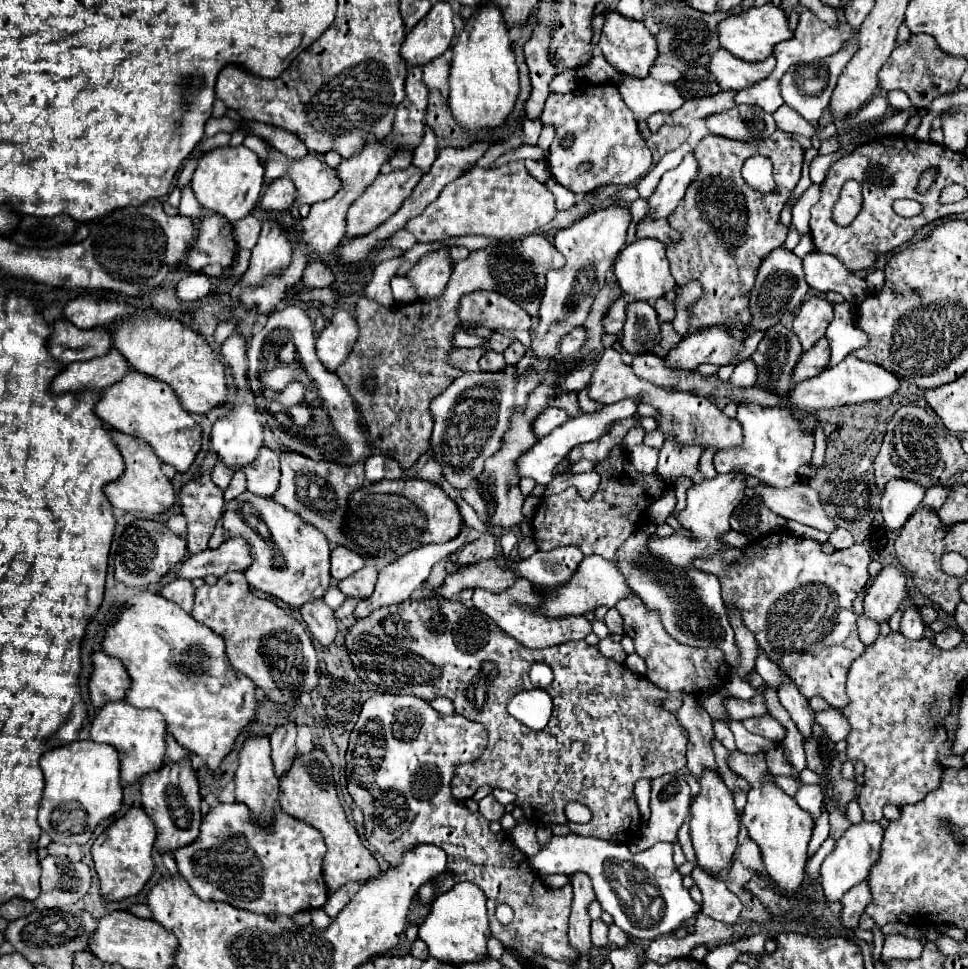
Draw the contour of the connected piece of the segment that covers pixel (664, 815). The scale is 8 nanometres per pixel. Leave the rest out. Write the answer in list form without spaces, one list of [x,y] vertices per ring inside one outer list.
[[[673,772],[673,774],[653,778],[651,780],[651,818],[649,818],[647,826],[639,832],[637,840],[629,844],[629,850],[643,852],[657,842],[675,842],[681,824],[689,816],[691,800],[693,800],[693,796],[691,796],[691,790],[689,790],[689,784],[687,784],[683,772]]]

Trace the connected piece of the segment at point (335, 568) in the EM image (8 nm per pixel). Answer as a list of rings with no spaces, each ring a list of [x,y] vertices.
[[[333,548],[331,550],[331,576],[339,582],[347,576],[351,576],[353,572],[361,570],[365,566],[365,560],[349,550],[349,548]]]

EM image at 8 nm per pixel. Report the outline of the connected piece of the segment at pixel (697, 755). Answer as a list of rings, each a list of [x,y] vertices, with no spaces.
[[[685,694],[683,706],[677,712],[677,720],[689,732],[687,770],[693,774],[693,778],[699,780],[705,768],[713,768],[713,772],[717,772],[717,762],[713,756],[713,748],[711,748],[713,720],[705,712],[705,708],[693,696]]]

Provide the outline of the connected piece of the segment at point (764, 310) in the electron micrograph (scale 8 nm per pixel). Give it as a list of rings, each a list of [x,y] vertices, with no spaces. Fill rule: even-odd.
[[[785,248],[773,250],[761,264],[761,270],[757,274],[757,282],[753,286],[749,310],[751,310],[751,324],[745,328],[745,336],[749,336],[755,330],[767,330],[779,322],[785,322],[801,304],[803,296],[807,294],[809,286],[805,284],[803,276],[803,260],[797,258],[793,252],[787,252]]]

